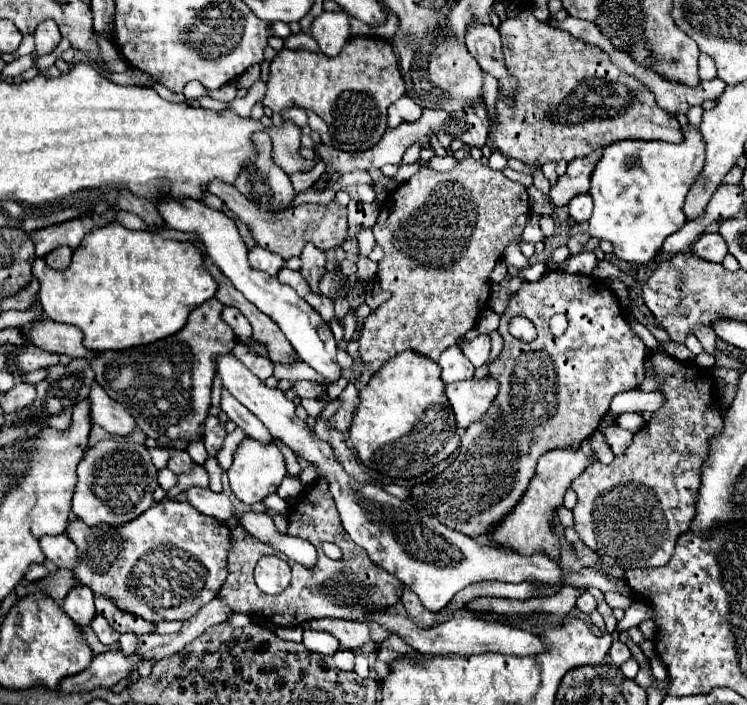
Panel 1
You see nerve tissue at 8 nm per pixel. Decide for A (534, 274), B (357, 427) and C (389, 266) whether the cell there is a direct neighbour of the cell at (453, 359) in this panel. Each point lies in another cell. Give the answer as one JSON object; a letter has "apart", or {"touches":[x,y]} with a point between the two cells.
{"A":"apart","B":{"touches":[440,373]},"C":{"touches":[447,348]}}

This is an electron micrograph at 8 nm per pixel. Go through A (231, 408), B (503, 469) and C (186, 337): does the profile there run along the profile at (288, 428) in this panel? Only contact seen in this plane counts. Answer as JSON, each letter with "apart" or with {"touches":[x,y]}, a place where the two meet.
{"A":{"touches":[248,410]},"B":{"touches":[440,520]},"C":{"touches":[217,359]}}

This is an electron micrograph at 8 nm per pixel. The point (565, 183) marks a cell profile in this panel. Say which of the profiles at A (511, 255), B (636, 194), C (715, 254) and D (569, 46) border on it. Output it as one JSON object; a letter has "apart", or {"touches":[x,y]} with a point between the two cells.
{"A":"apart","B":{"touches":[592,170]},"C":"apart","D":{"touches":[586,154]}}

